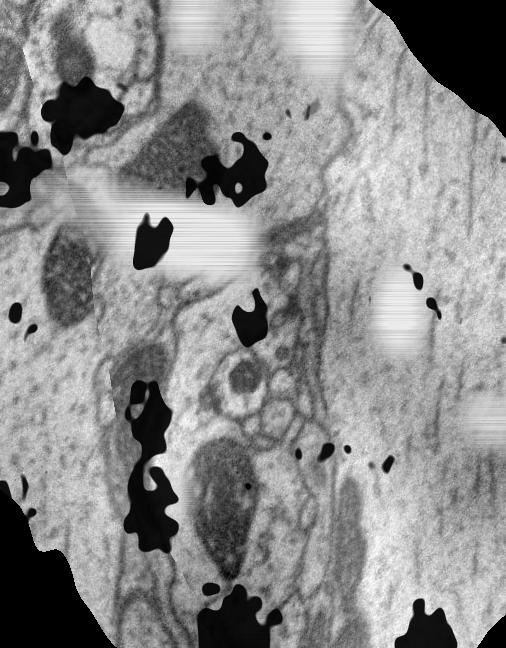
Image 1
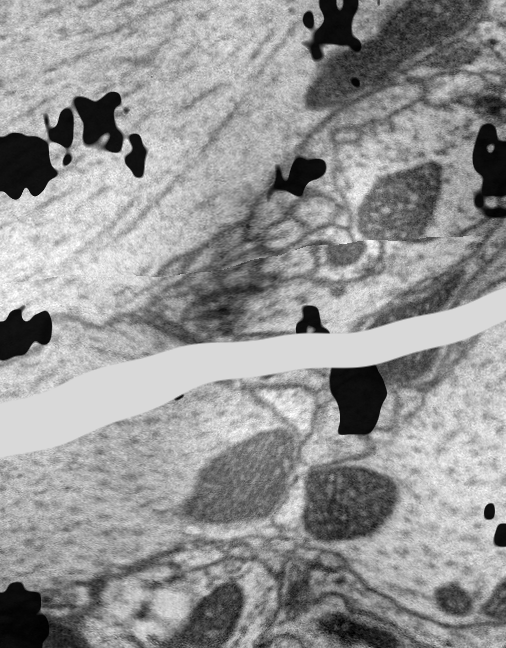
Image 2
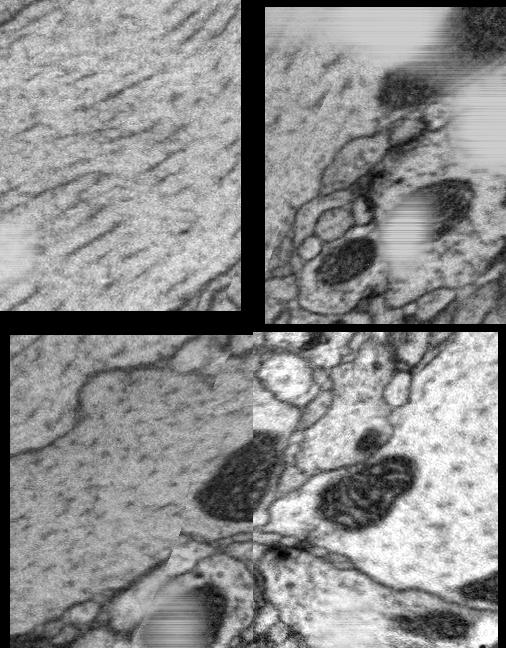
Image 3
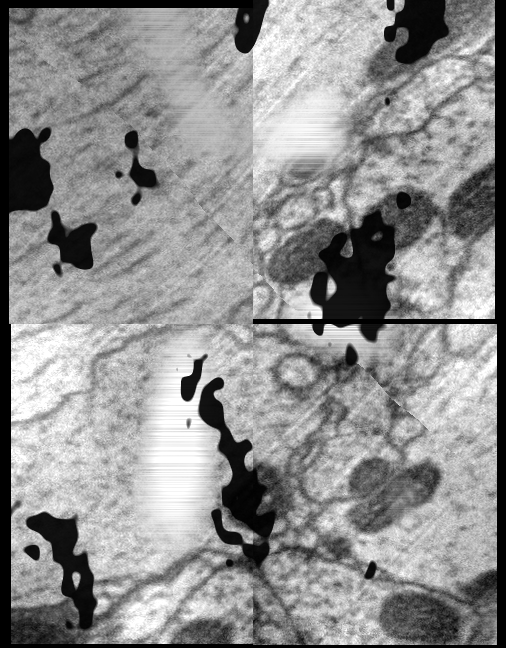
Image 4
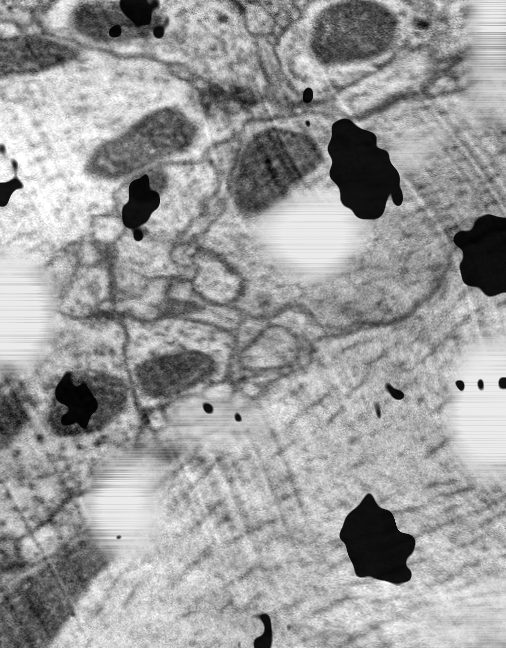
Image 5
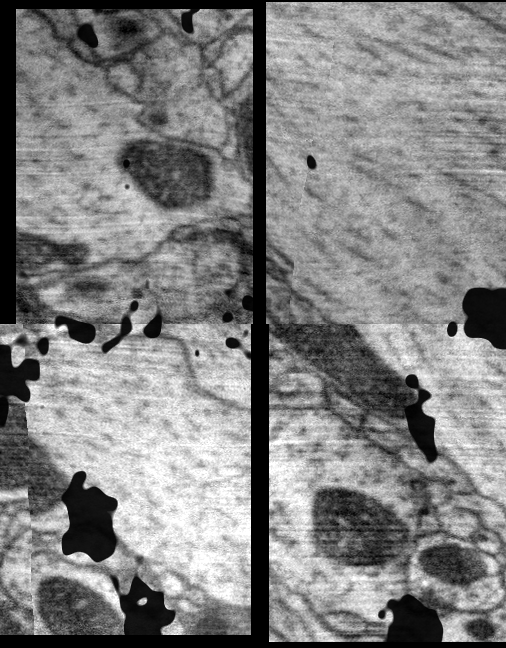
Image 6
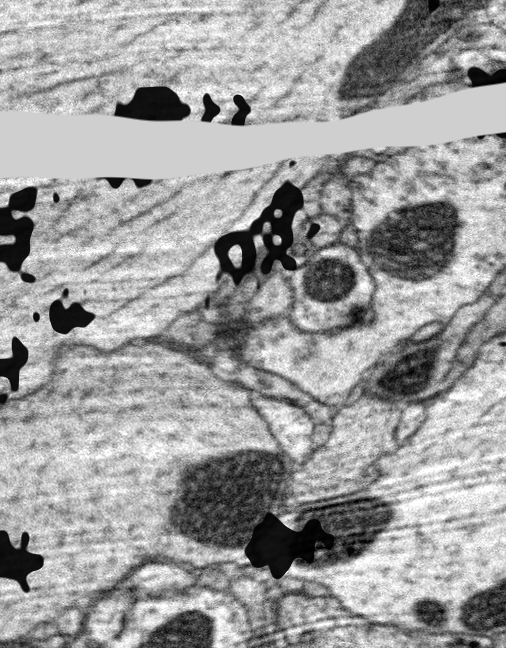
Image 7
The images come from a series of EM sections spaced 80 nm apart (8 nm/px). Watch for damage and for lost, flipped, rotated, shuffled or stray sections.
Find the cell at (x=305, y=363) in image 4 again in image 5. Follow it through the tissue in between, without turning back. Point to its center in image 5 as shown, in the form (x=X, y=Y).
(x=216, y=282)

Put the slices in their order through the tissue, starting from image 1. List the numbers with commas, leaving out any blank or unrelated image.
1, 2, 7, 6, 3, 5, 4

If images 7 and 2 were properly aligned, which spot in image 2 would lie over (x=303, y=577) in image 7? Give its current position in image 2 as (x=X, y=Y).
(x=329, y=546)

